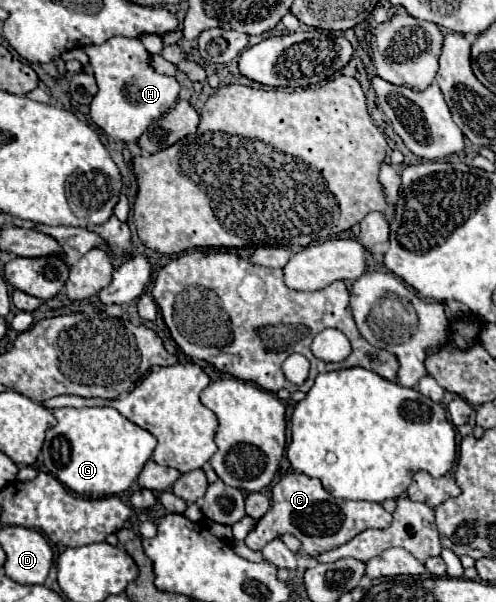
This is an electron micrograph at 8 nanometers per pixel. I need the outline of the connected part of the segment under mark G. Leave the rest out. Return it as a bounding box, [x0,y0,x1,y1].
[43,407,157,499]

